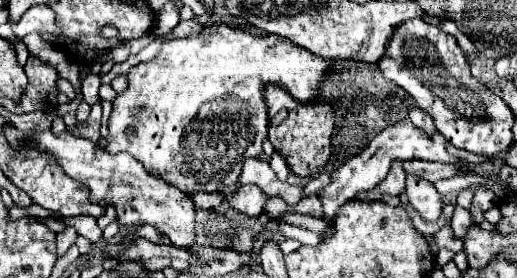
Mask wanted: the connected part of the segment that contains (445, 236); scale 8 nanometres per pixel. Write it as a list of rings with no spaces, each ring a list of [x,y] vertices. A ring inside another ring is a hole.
[[[445,226],[445,230],[439,230],[435,234],[435,238],[437,238],[441,248],[449,248],[451,252],[459,252],[461,250],[461,244],[455,240],[455,236],[451,236],[451,228],[449,226]]]

